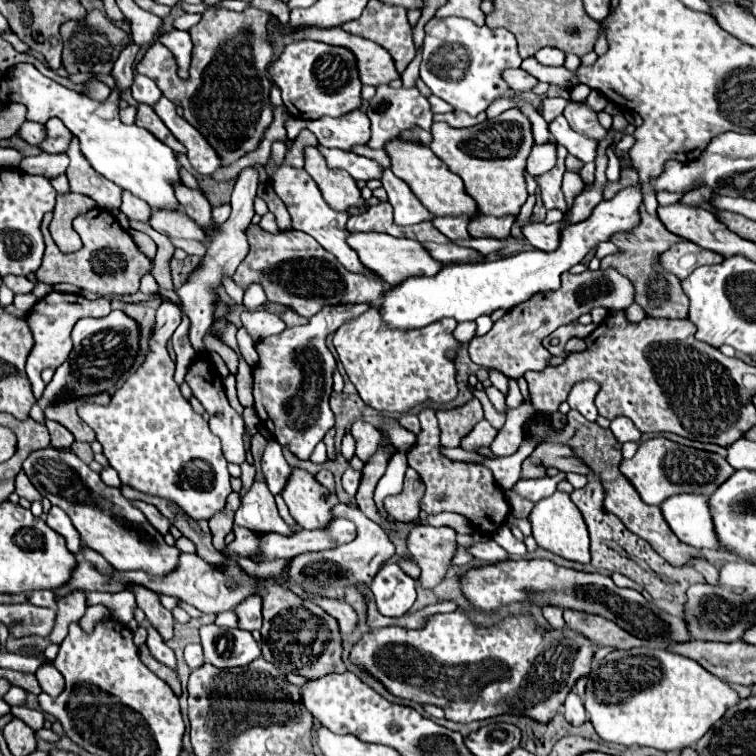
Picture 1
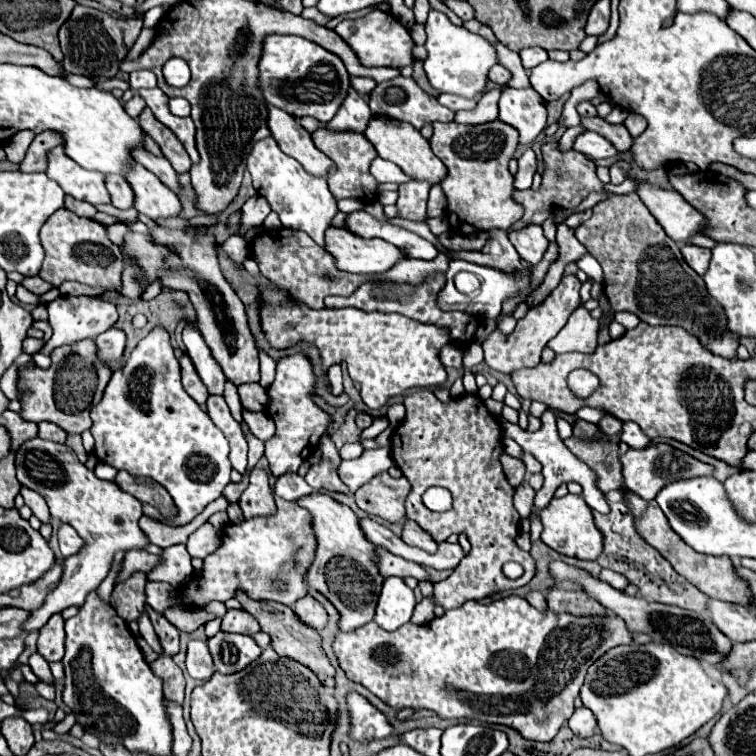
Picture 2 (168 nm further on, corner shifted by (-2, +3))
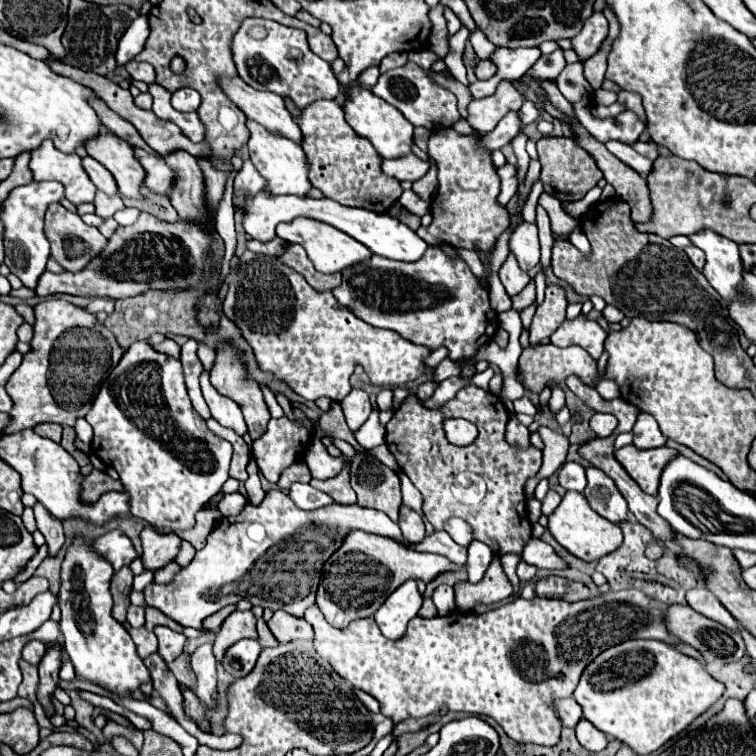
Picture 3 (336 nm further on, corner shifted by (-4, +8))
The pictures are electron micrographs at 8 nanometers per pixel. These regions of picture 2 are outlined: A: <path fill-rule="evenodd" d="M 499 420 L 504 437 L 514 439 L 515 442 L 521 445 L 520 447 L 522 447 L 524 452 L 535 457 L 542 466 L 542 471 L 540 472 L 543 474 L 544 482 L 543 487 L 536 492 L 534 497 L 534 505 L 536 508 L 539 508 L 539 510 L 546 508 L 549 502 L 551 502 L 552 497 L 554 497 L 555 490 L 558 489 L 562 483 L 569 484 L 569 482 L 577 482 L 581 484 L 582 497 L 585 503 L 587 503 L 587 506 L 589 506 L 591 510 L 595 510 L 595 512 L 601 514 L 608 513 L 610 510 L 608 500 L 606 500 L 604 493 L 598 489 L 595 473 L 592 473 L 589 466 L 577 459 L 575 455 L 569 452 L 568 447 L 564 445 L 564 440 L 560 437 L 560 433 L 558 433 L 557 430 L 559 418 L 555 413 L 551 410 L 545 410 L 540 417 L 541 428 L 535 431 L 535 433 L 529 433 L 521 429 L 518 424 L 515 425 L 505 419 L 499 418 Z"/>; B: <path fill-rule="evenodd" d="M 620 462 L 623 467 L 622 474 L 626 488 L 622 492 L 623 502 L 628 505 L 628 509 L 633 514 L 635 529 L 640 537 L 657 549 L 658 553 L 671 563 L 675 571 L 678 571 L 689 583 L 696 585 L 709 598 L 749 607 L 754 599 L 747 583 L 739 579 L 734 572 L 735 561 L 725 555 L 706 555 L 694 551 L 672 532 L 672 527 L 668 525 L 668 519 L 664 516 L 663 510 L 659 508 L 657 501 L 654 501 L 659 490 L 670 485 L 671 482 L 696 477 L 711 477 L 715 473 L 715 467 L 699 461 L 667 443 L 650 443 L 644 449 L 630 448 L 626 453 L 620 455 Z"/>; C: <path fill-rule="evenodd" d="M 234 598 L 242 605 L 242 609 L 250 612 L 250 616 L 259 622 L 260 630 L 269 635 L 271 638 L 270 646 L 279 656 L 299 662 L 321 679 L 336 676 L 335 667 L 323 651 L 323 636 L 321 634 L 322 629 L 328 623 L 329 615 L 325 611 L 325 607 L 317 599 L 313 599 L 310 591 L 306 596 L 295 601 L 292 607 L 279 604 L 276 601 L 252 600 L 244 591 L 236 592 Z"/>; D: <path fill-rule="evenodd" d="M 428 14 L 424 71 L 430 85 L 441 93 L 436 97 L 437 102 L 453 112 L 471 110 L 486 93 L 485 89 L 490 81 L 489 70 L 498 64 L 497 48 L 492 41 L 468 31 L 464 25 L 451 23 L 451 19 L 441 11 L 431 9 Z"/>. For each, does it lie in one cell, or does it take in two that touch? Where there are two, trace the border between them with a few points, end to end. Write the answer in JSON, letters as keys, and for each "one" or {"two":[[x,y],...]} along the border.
{"A":"one","B":{"two":[[626,490],[634,492],[644,500],[653,500]]},"C":{"two":[[292,607],[294,613],[304,623],[320,631]]},"D":{"two":[[441,94],[448,92],[467,98],[473,97],[476,100]]}}

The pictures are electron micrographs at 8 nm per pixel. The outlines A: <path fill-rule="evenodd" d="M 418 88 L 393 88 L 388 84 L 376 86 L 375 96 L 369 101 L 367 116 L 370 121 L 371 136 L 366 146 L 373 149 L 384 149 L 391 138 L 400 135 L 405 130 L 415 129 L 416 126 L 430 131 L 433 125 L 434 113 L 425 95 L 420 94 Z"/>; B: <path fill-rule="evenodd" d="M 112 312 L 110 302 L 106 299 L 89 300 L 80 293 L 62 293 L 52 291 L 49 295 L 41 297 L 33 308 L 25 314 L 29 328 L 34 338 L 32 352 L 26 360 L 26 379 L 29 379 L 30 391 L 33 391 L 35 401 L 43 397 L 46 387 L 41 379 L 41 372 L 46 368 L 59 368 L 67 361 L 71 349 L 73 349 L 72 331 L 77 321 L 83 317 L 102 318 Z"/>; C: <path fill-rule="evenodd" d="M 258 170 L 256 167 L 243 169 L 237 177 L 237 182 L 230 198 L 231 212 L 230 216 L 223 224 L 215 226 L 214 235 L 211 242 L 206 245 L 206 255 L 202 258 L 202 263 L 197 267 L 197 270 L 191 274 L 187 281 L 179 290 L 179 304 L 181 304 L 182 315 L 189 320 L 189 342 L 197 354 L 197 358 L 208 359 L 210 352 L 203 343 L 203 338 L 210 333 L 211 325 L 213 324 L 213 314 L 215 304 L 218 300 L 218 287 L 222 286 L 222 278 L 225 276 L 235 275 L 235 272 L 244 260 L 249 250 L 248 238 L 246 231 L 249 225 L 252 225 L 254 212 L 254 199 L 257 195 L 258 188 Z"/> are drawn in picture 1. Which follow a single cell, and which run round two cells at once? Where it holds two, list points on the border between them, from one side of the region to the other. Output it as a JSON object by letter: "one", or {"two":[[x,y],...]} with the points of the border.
{"A":"one","B":"one","C":"one"}

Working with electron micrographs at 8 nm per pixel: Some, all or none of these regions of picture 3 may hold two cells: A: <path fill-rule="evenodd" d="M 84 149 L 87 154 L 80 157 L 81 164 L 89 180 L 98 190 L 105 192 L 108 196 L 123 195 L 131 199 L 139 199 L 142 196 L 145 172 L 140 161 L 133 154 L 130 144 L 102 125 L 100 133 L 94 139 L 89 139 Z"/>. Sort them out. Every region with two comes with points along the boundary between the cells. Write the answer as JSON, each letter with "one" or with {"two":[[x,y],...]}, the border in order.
{"A":{"two":[[87,154],[96,159],[110,173],[116,184],[118,194]]}}

